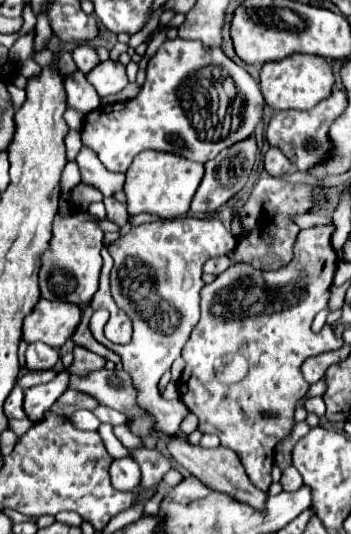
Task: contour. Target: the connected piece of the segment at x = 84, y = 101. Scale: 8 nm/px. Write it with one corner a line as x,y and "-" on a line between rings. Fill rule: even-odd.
79,72
65,78
65,90
67,90
69,106
81,114
89,114
101,106
101,96
97,94
97,90
93,90
87,78

